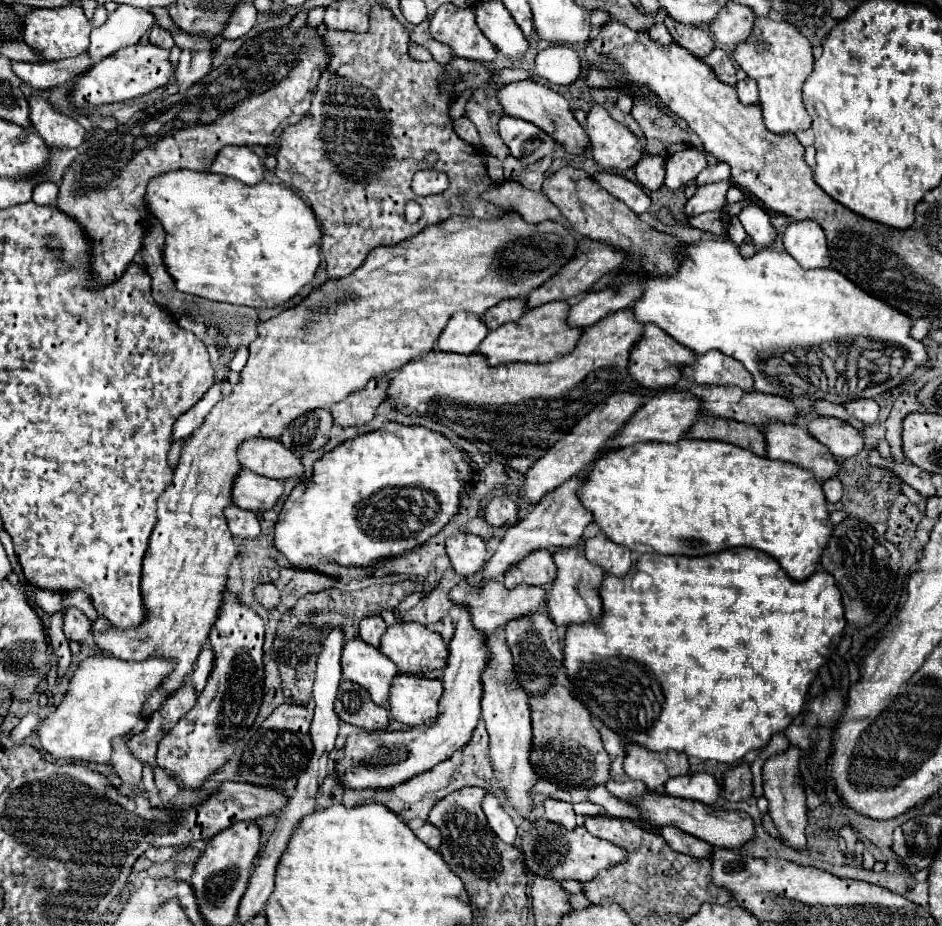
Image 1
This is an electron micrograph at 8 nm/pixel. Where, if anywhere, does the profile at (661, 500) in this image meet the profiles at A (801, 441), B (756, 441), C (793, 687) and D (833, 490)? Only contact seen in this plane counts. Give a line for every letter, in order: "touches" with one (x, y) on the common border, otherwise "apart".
A: touches (795, 465)
B: touches (728, 443)
C: touches (732, 548)
D: touches (824, 494)

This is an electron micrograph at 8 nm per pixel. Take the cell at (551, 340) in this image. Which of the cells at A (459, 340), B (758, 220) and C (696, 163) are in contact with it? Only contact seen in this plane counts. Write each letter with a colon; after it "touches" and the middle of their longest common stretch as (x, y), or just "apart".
A: touches (481, 341)
B: apart
C: apart

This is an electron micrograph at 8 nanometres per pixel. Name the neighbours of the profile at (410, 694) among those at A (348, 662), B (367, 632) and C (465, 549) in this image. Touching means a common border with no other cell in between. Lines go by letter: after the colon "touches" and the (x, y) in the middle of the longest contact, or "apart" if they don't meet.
A: touches (389, 689)
B: apart
C: apart

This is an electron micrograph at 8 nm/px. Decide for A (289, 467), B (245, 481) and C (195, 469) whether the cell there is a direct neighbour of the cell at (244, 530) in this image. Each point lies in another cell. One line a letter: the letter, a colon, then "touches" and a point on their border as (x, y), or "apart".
A: apart
B: touches (244, 508)
C: touches (226, 520)

